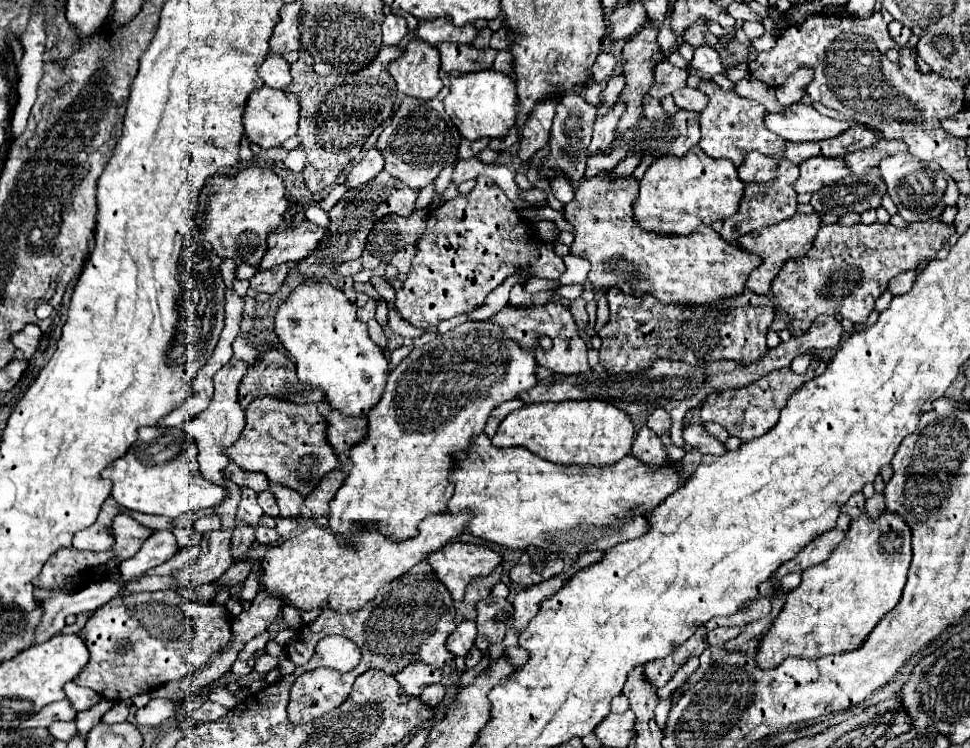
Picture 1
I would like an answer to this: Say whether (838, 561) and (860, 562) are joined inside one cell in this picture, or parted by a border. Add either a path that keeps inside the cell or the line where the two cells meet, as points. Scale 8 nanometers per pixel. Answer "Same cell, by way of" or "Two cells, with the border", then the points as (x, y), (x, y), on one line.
Same cell, by way of (849, 563)

